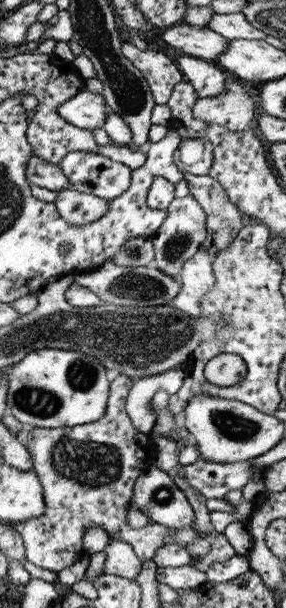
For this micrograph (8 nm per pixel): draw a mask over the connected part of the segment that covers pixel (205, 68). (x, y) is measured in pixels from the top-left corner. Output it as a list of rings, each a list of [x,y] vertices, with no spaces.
[[[178,53],[177,67],[186,82],[195,90],[197,98],[213,97],[225,91],[226,74],[212,63]]]

